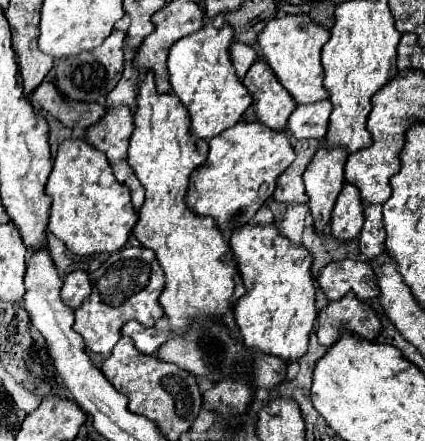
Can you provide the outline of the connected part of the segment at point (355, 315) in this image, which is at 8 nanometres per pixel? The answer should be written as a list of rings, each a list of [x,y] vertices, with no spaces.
[[[347,294],[339,302],[329,302],[329,306],[319,312],[319,344],[331,348],[339,340],[343,324],[347,324],[347,332],[365,340],[375,340],[381,334],[381,320],[377,312],[369,304]]]

